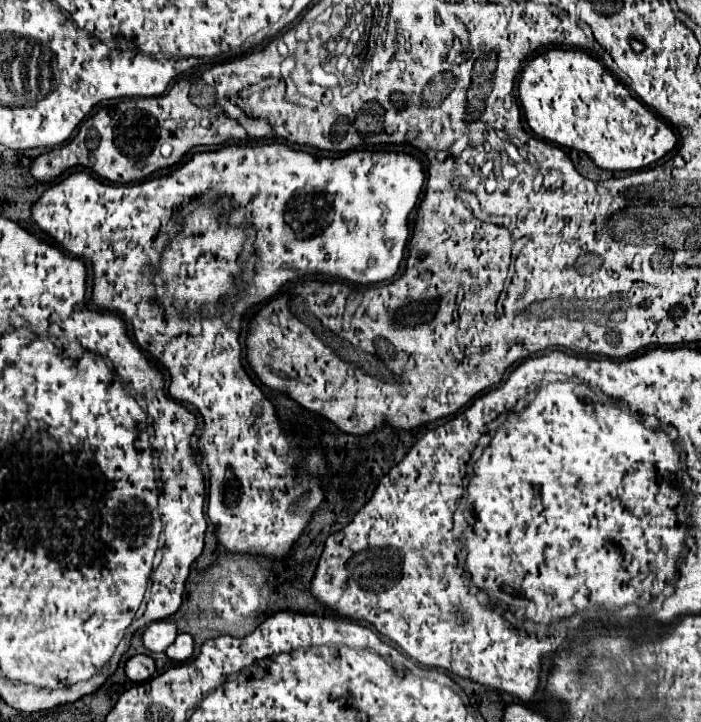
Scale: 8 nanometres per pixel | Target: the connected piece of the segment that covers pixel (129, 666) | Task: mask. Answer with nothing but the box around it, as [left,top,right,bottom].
[125,654,155,682]

